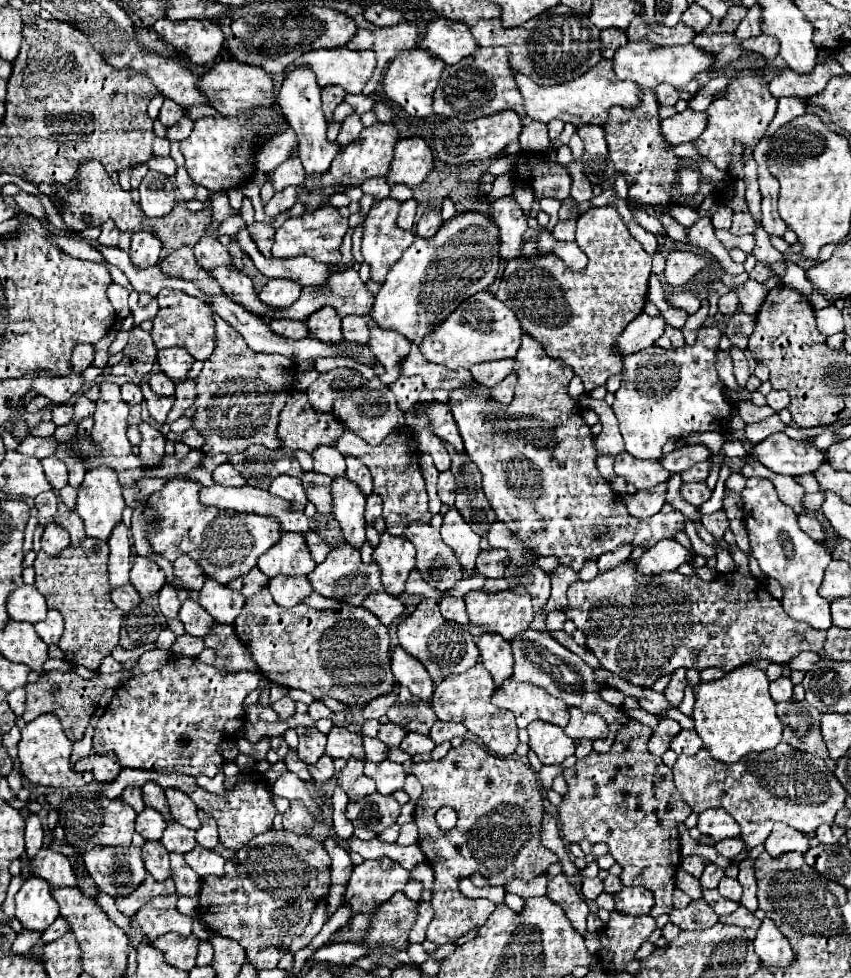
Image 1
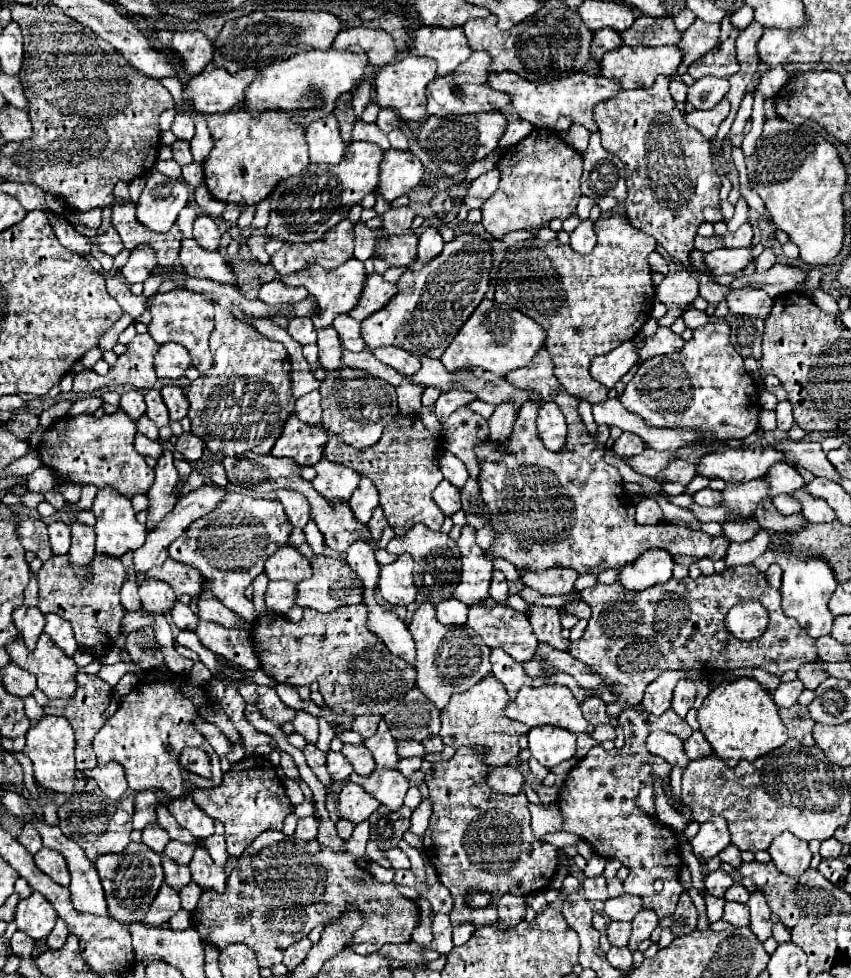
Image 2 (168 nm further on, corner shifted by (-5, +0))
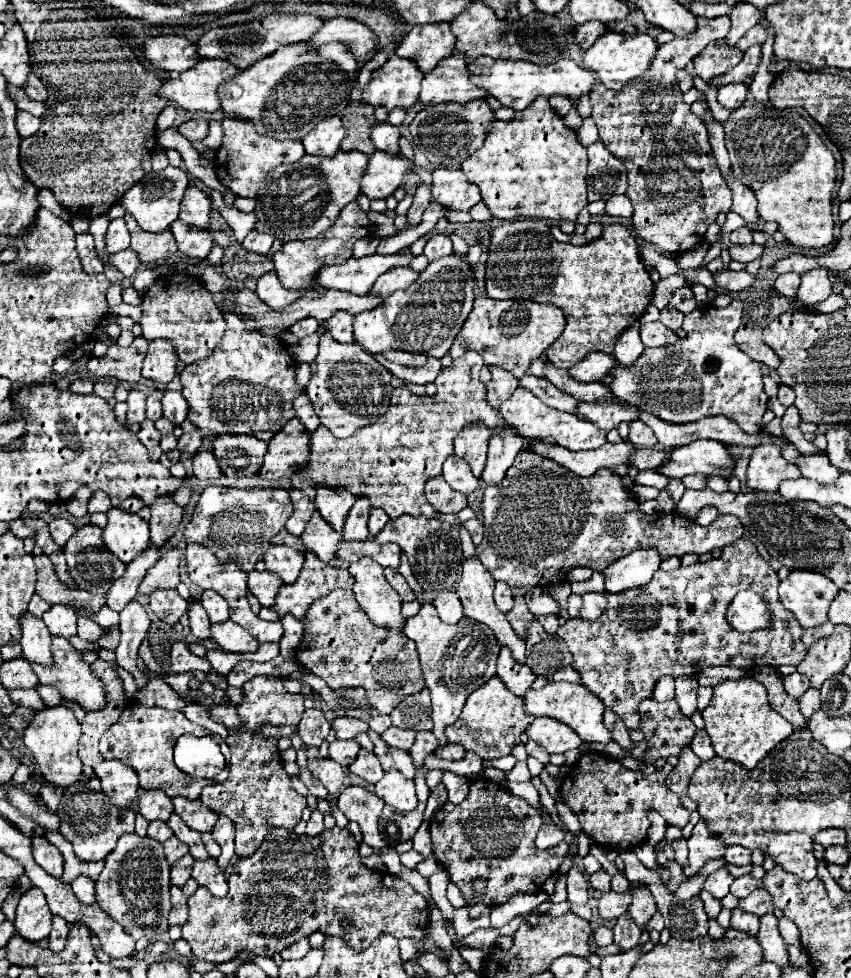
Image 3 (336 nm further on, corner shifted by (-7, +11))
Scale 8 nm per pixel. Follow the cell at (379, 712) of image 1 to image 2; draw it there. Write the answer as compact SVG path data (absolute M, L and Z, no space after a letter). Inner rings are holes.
M360 715L360 717L354 719L352 729L358 731L364 739L368 739L368 737L372 737L376 733L380 721L382 721L382 715Z

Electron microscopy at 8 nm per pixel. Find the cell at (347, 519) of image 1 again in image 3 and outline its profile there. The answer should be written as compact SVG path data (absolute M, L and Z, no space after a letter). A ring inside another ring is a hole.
M364 556L356 564L350 564L348 572L354 578L354 598L370 616L370 620L374 620L374 624L378 626L402 632L402 602L394 588L386 582L382 566L374 564L374 560L368 560Z

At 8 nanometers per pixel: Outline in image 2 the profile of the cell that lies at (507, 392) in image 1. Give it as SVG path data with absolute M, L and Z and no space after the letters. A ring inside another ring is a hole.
M500 403L496 405L496 411L492 413L492 417L488 419L488 427L490 427L490 439L504 443L510 435L512 423L516 419L516 405L514 403Z

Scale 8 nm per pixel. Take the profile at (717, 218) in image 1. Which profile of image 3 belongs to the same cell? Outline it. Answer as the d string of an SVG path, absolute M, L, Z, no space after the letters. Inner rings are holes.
M756 24L754 28L750 28L750 30L736 42L736 48L744 52L744 50L750 48L752 44L764 44L764 40L766 40L766 30L764 30L760 24Z

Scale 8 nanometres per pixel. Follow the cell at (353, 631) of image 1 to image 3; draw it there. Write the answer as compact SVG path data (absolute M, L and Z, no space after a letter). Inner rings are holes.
M334 590L316 600L302 624L304 638L296 648L296 658L312 674L326 680L330 688L362 686L368 702L382 714L390 714L406 696L422 692L424 680L416 644L402 632L390 632L388 628L370 624L352 590Z

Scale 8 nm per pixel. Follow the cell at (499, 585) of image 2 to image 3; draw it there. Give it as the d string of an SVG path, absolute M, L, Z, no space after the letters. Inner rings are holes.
M498 582L496 584L496 590L494 590L494 600L496 600L496 606L500 612L510 612L512 610L512 592L510 588L504 584L504 582Z

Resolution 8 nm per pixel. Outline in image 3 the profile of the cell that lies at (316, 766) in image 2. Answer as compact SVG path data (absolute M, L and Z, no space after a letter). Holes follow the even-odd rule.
M330 758L308 760L308 768L314 778L318 778L330 794L338 794L344 786L344 768Z

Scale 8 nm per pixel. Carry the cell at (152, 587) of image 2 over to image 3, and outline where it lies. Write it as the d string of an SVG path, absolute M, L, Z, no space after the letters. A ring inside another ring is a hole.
M158 590L150 594L150 608L162 622L172 626L186 612L188 602L176 590Z

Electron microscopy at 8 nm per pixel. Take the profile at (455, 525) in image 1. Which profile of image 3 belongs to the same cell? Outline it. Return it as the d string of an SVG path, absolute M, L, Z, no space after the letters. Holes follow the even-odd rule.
M472 558L472 560L466 560L462 564L462 576L460 576L460 582L458 582L458 598L464 606L464 616L470 618L470 620L476 620L476 622L484 622L498 638L498 644L500 646L506 646L510 648L514 660L526 664L526 648L524 648L524 640L518 638L518 634L514 632L514 628L510 626L510 622L506 620L506 616L496 608L494 604L494 598L492 598L492 592L494 592L494 584L496 580L490 576L490 572L486 572L486 568L482 568L482 562Z

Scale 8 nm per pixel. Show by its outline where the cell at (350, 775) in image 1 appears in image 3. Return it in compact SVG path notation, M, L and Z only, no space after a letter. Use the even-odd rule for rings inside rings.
M350 786L344 788L338 796L338 808L348 820L354 820L360 830L362 830L362 840L374 848L376 854L384 852L388 846L380 838L378 832L378 816L382 814L384 802L378 800L376 794L360 788L360 786Z

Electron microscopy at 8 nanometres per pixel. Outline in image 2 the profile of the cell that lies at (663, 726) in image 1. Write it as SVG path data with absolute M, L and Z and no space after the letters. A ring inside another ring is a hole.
M652 731L648 735L646 747L652 755L660 755L662 759L666 759L670 765L680 765L682 769L688 765L688 757L684 753L682 747L682 739L674 733L668 731Z

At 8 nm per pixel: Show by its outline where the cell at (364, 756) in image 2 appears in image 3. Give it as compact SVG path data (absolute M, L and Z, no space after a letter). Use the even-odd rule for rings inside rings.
M364 748L360 750L358 758L354 760L352 766L348 766L348 770L360 778L364 778L368 784L376 784L382 776L384 776L384 770L376 758L376 754L372 752L366 752Z

